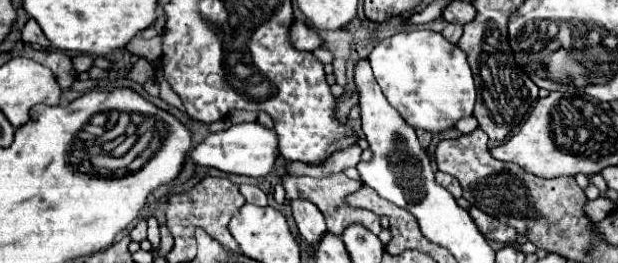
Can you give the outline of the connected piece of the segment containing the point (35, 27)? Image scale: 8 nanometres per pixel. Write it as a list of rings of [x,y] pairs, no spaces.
[[[30,19],[30,21],[26,23],[26,27],[22,29],[22,39],[24,39],[26,43],[38,43],[38,45],[44,47],[44,49],[50,47],[48,39],[44,39],[44,33],[40,31],[40,25],[38,25],[34,19]]]

